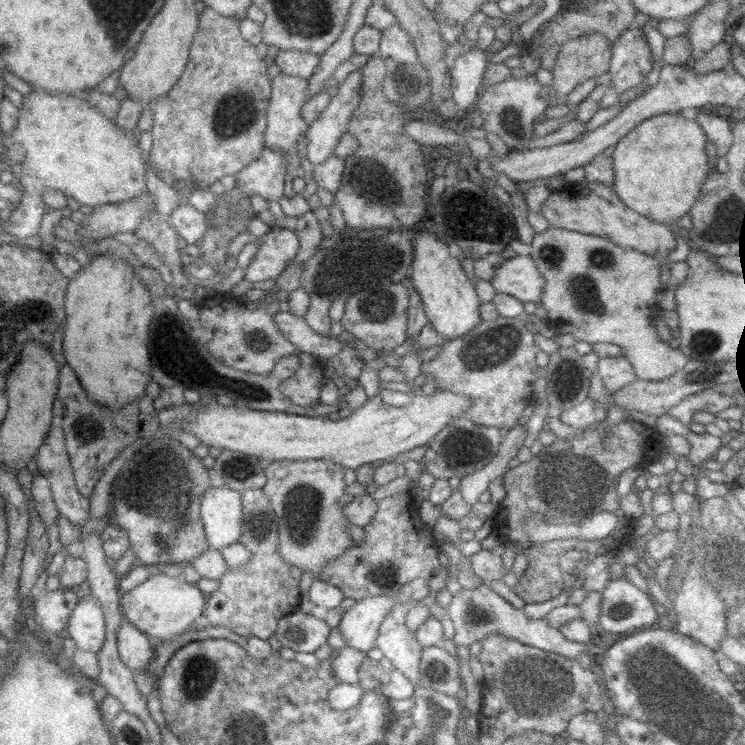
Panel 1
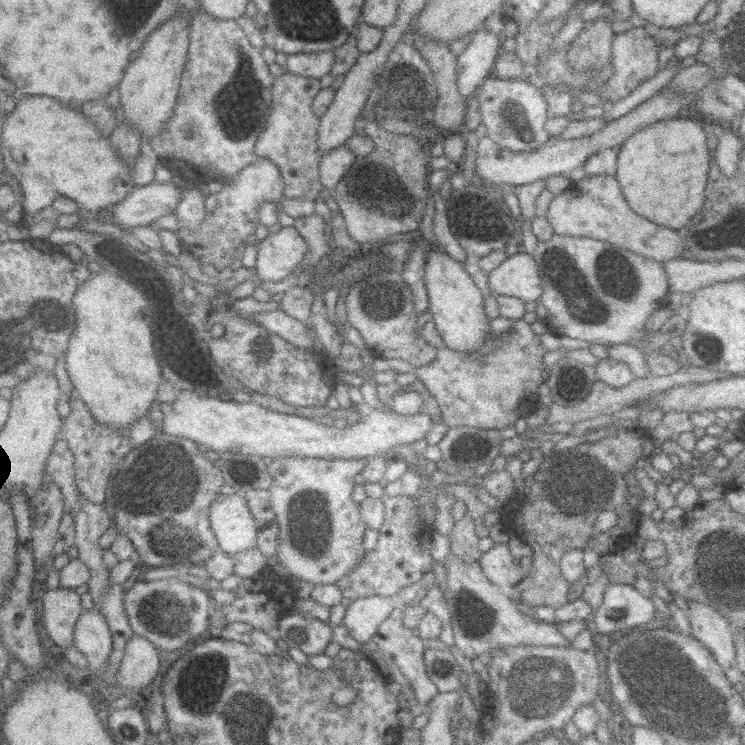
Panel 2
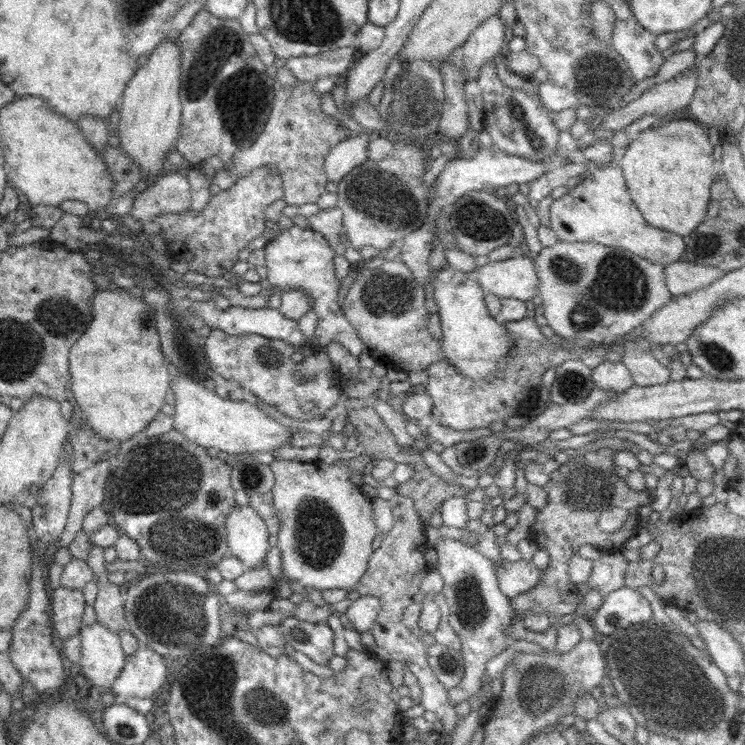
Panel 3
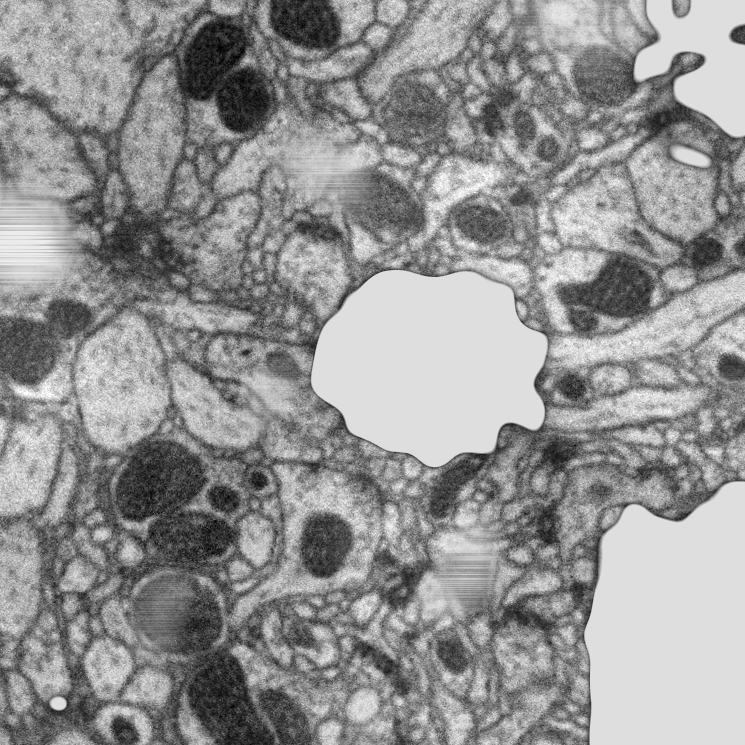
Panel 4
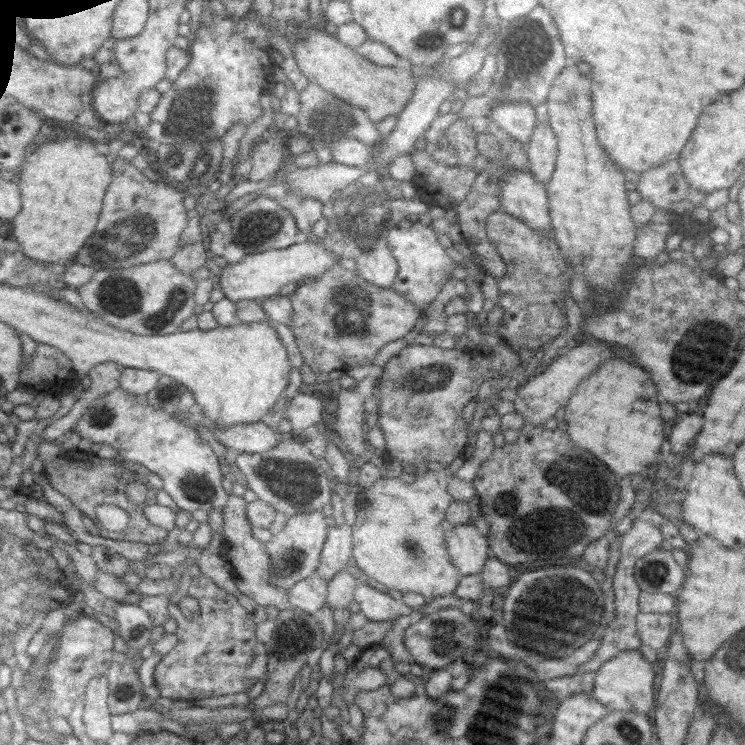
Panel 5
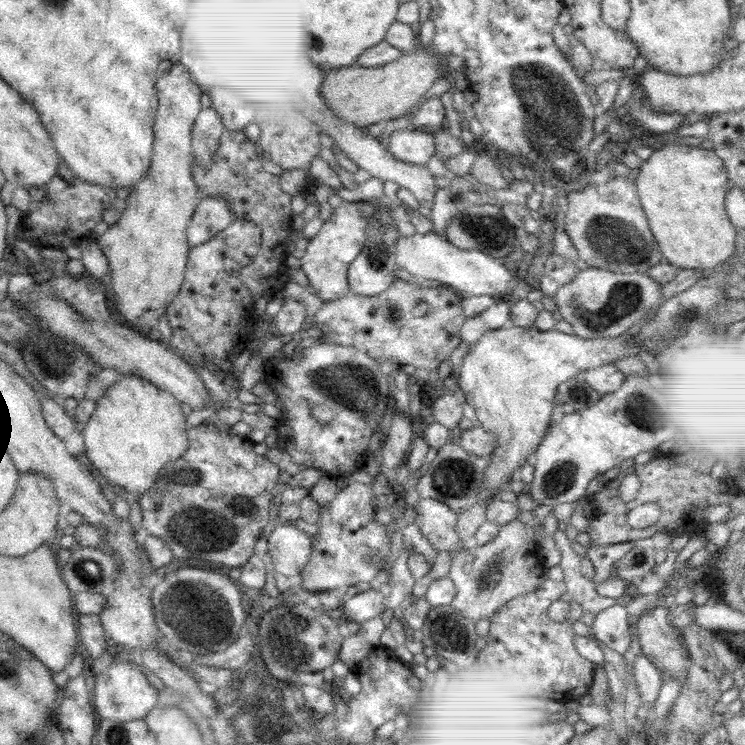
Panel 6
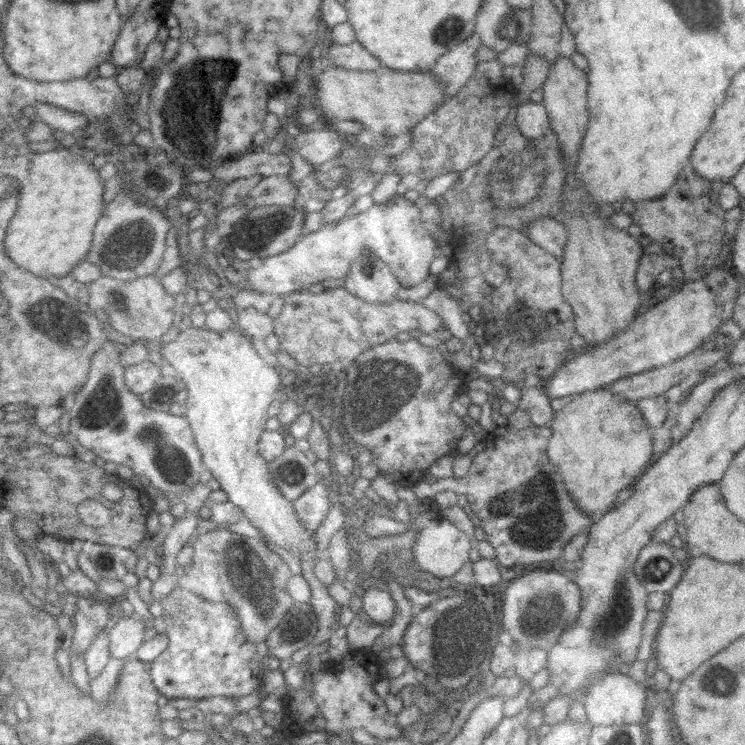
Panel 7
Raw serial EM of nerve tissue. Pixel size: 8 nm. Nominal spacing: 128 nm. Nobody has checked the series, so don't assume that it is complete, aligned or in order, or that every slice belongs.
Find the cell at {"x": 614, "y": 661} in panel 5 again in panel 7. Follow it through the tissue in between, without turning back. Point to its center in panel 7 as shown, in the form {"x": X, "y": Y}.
{"x": 617, "y": 700}

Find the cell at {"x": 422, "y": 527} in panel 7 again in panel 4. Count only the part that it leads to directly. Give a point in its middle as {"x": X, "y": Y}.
{"x": 256, "y": 535}

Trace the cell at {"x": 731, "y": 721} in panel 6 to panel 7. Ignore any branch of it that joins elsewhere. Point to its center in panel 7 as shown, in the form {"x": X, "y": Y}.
{"x": 0, "y": 734}

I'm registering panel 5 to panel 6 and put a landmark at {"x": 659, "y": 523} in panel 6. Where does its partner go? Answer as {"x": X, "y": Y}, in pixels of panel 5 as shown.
{"x": 85, "y": 523}

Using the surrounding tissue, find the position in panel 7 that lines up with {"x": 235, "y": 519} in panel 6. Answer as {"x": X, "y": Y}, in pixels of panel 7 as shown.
{"x": 509, "y": 519}

